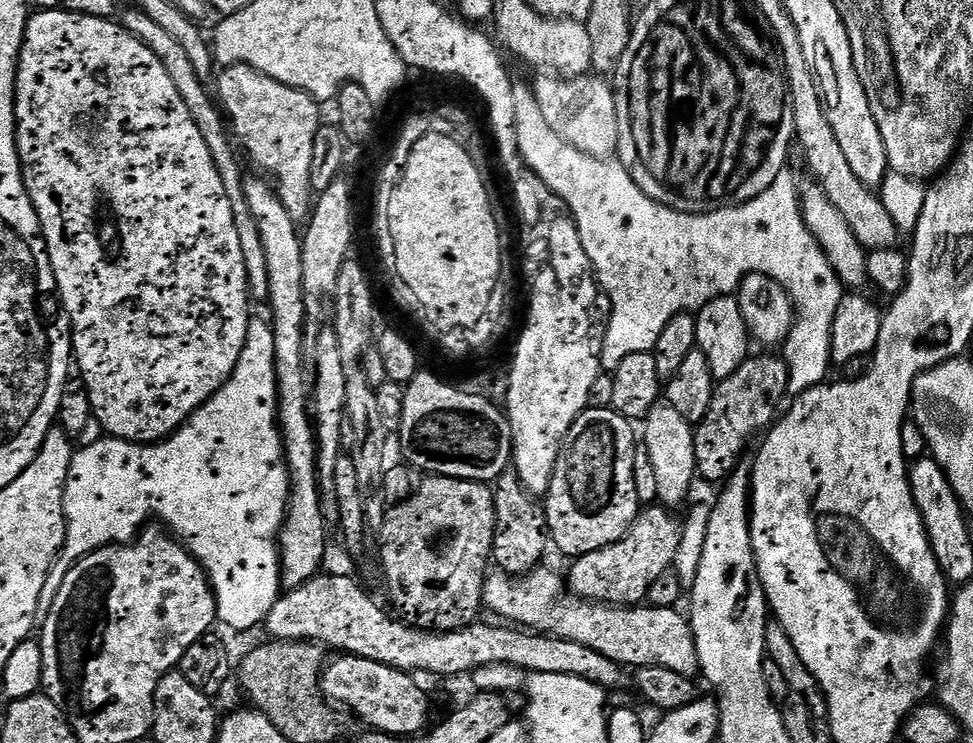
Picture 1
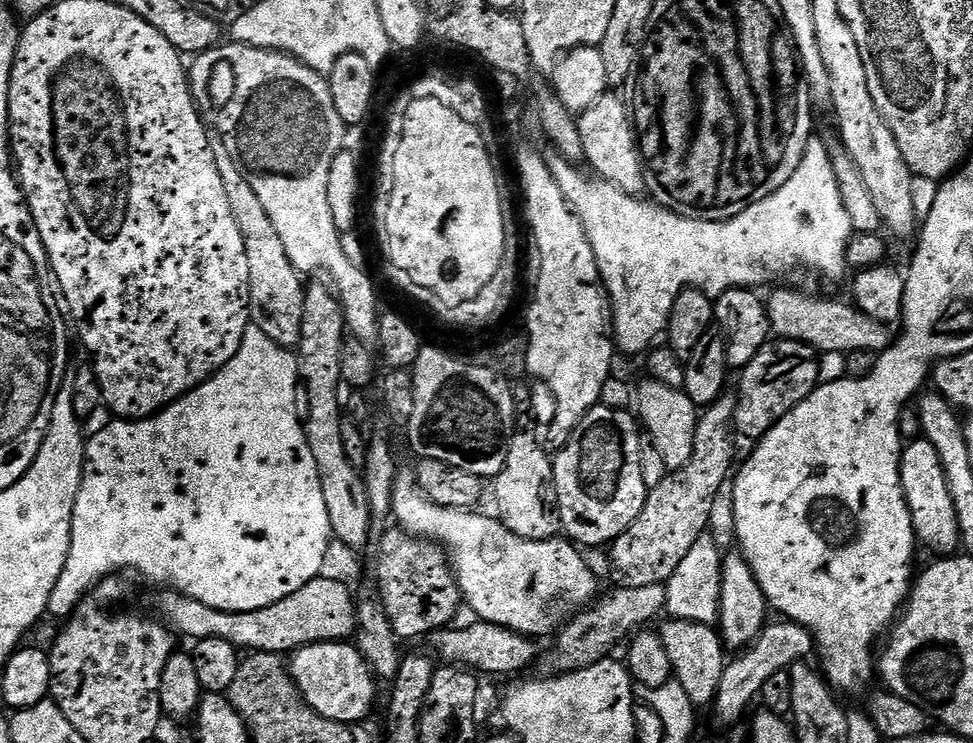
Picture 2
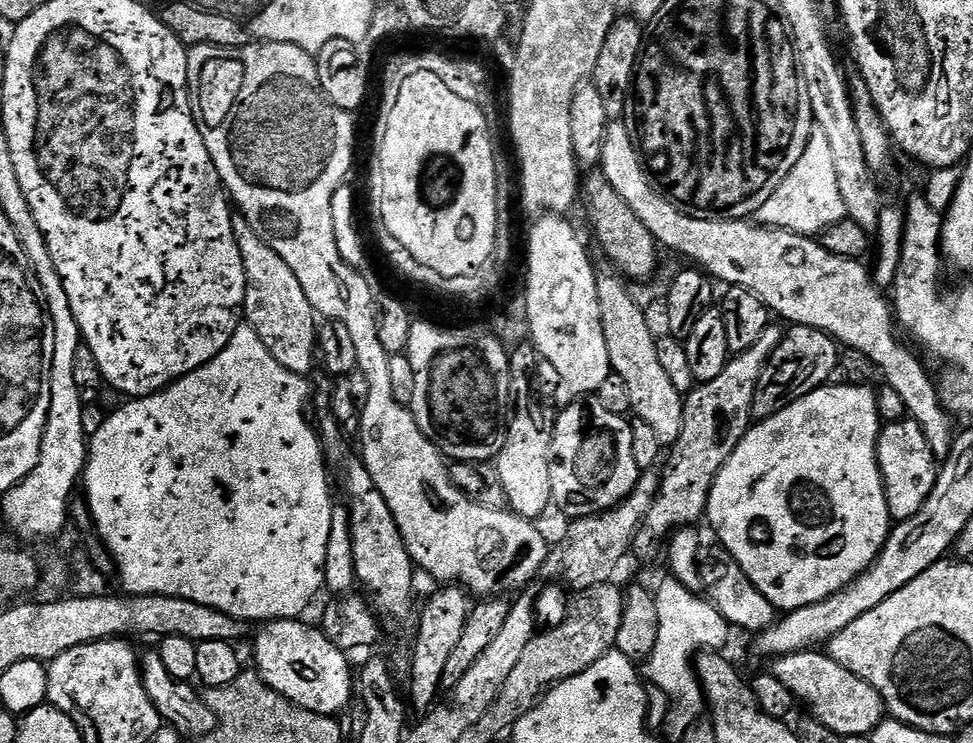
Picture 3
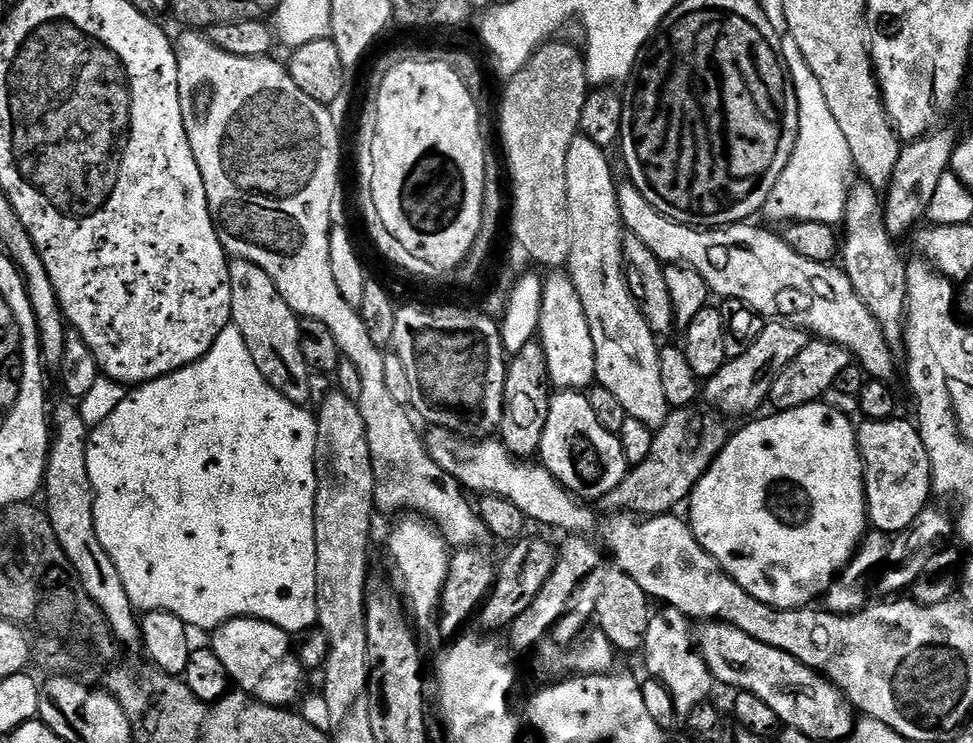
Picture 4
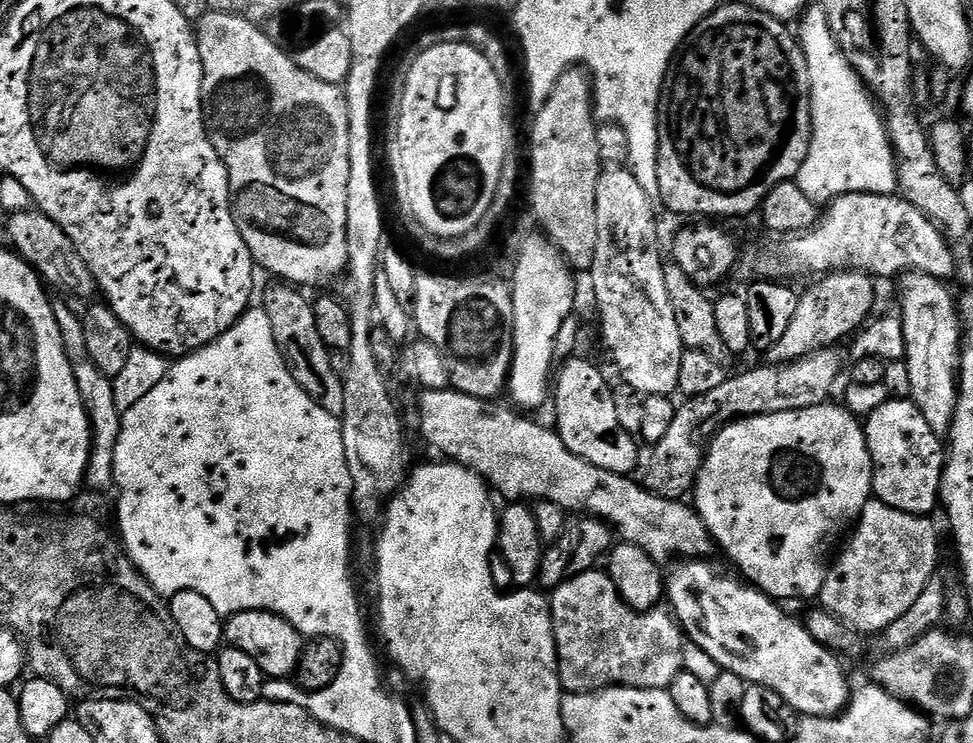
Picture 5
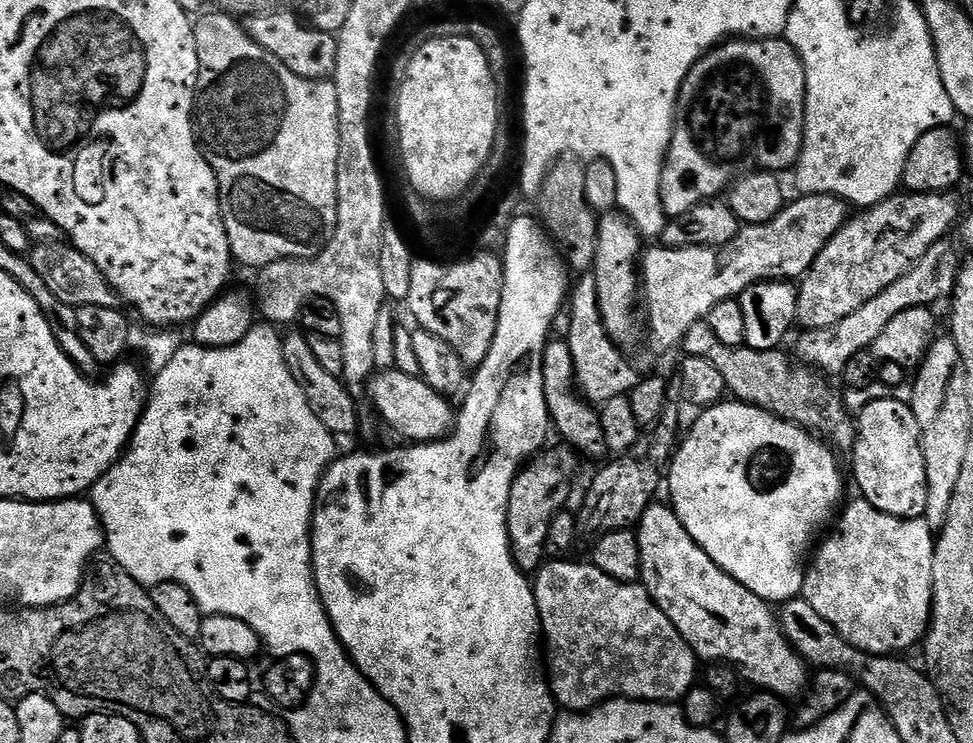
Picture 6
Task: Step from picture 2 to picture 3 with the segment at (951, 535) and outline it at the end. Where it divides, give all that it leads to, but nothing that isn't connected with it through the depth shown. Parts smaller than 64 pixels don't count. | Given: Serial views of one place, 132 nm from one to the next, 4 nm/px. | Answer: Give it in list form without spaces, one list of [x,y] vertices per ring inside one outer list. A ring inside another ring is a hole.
[[[910,418],[897,424],[885,423],[880,431],[880,442],[876,457],[880,462],[880,473],[884,478],[884,492],[888,495],[888,508],[893,521],[907,522],[924,509],[924,503],[936,489],[938,479],[938,457],[933,452],[922,426]]]

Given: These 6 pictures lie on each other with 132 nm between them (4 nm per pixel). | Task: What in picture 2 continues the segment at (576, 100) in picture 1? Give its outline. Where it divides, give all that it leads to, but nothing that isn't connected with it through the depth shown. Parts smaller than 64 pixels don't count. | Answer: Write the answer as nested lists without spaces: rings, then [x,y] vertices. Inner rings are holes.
[[[605,94],[596,103],[591,104],[585,112],[579,113],[578,129],[584,159],[590,165],[597,177],[608,180],[615,188],[628,192],[632,196],[640,196],[645,191],[644,165],[638,151],[638,137],[634,131],[633,121],[630,119],[630,108],[624,104],[616,94]]]

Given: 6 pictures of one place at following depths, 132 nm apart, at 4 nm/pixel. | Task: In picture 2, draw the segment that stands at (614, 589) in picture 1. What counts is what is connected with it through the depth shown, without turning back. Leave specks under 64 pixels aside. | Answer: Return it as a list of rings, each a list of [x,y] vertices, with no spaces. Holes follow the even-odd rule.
[[[732,394],[719,396],[699,413],[690,462],[676,472],[669,472],[658,486],[648,490],[648,501],[642,506],[642,514],[638,514],[634,523],[612,541],[613,585],[626,588],[664,584],[699,536],[709,531],[714,496],[733,471],[735,418],[736,396]]]

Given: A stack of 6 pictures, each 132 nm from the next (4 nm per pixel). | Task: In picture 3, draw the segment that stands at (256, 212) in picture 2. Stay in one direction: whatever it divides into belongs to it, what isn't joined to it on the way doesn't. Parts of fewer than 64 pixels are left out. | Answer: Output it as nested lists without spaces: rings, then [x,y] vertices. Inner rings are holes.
[[[237,215],[232,221],[232,229],[236,235],[236,245],[242,254],[246,274],[243,319],[256,331],[258,338],[266,346],[266,350],[270,350],[270,354],[283,368],[299,376],[307,377],[308,371],[315,364],[317,367],[318,364],[318,313],[306,298],[306,290],[302,290],[302,282],[298,282],[294,270],[290,270],[290,266],[286,266],[286,262],[278,258],[276,251],[253,230],[245,216]]]

